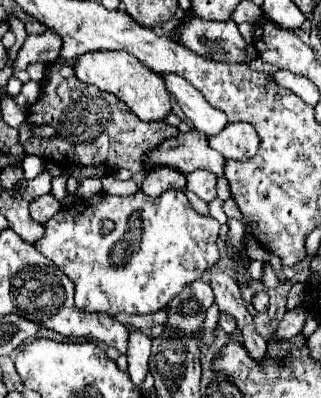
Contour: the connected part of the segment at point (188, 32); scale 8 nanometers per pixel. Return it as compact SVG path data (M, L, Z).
M189 18L179 32L179 40L189 50L209 60L231 64L247 64L253 60L247 56L243 36L233 20L207 22L201 18Z

